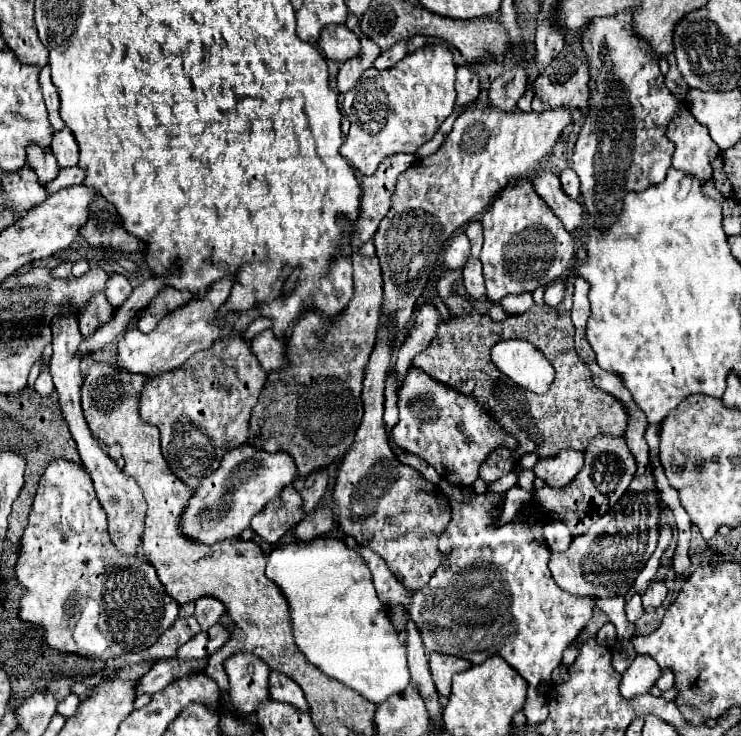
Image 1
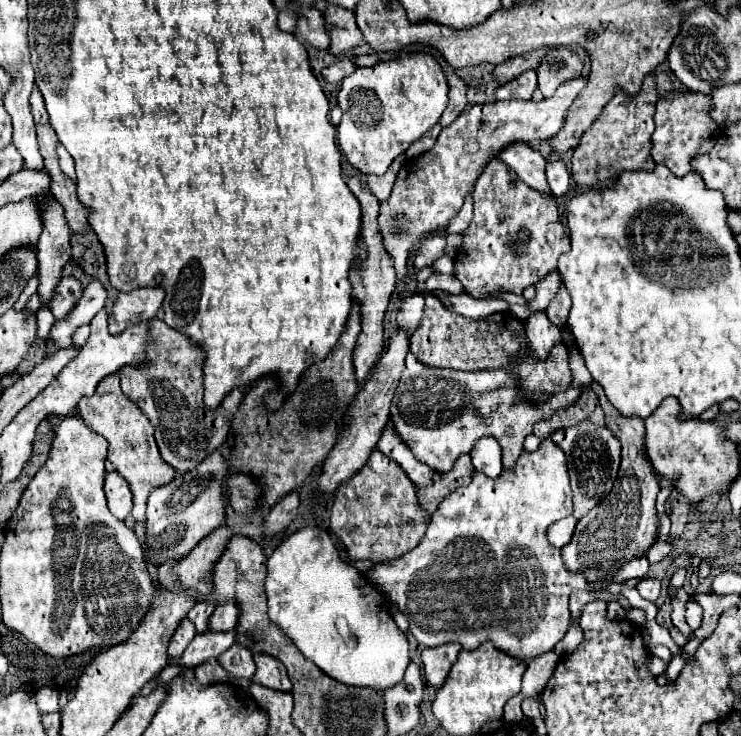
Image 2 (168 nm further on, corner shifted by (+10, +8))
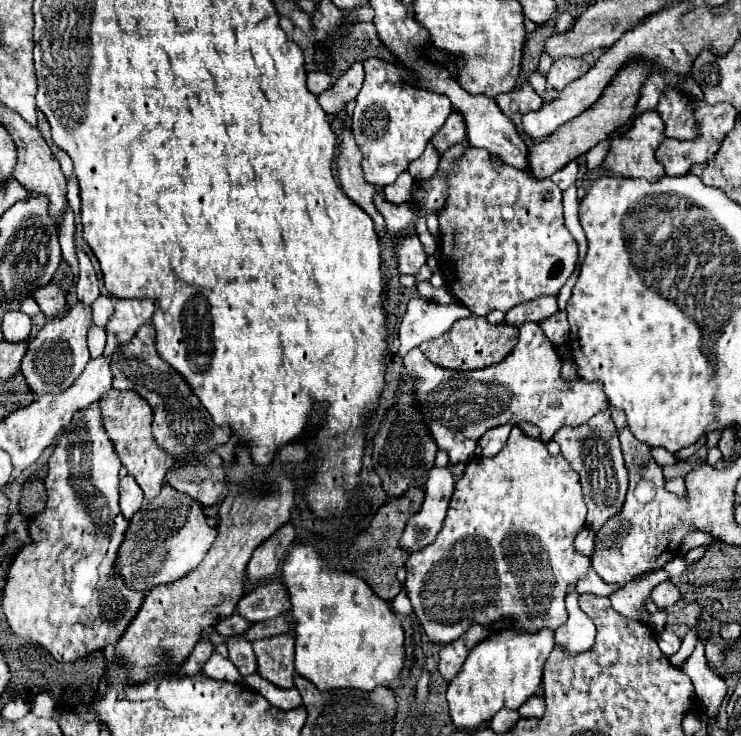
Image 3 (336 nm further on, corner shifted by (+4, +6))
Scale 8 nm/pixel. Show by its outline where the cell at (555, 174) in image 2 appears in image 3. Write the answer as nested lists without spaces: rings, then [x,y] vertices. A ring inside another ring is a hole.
[[[571,161],[571,163],[567,163],[563,169],[559,169],[559,171],[551,177],[551,181],[553,181],[561,191],[565,191],[569,185],[575,183],[575,179],[577,179],[577,171],[579,171],[577,161]]]

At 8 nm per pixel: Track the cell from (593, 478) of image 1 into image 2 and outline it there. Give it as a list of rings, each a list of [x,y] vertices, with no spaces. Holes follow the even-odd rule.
[[[579,423],[577,427],[561,429],[551,439],[557,445],[561,445],[561,449],[565,451],[569,477],[571,477],[571,489],[573,489],[573,517],[581,519],[605,495],[609,495],[617,479],[617,469],[621,461],[621,443],[607,427],[599,427],[593,423]]]

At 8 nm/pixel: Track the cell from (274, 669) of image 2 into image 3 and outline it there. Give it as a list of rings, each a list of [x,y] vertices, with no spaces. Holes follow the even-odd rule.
[[[295,633],[257,639],[253,641],[253,649],[257,655],[257,673],[281,689],[291,689],[295,673]]]

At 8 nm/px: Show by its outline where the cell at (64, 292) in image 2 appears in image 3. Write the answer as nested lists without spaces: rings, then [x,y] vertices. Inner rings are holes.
[[[55,283],[45,285],[43,289],[37,289],[33,293],[33,299],[39,303],[39,307],[45,313],[45,317],[53,317],[55,313],[59,313],[61,309],[67,307],[65,291],[59,285],[55,285]]]

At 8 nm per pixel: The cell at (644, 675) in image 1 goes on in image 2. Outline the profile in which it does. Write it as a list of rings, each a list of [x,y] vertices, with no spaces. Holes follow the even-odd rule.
[[[653,653],[647,657],[647,661],[645,661],[645,667],[649,669],[649,673],[653,673],[653,675],[663,675],[663,671],[665,671],[665,661],[661,661],[659,657],[655,657]]]

